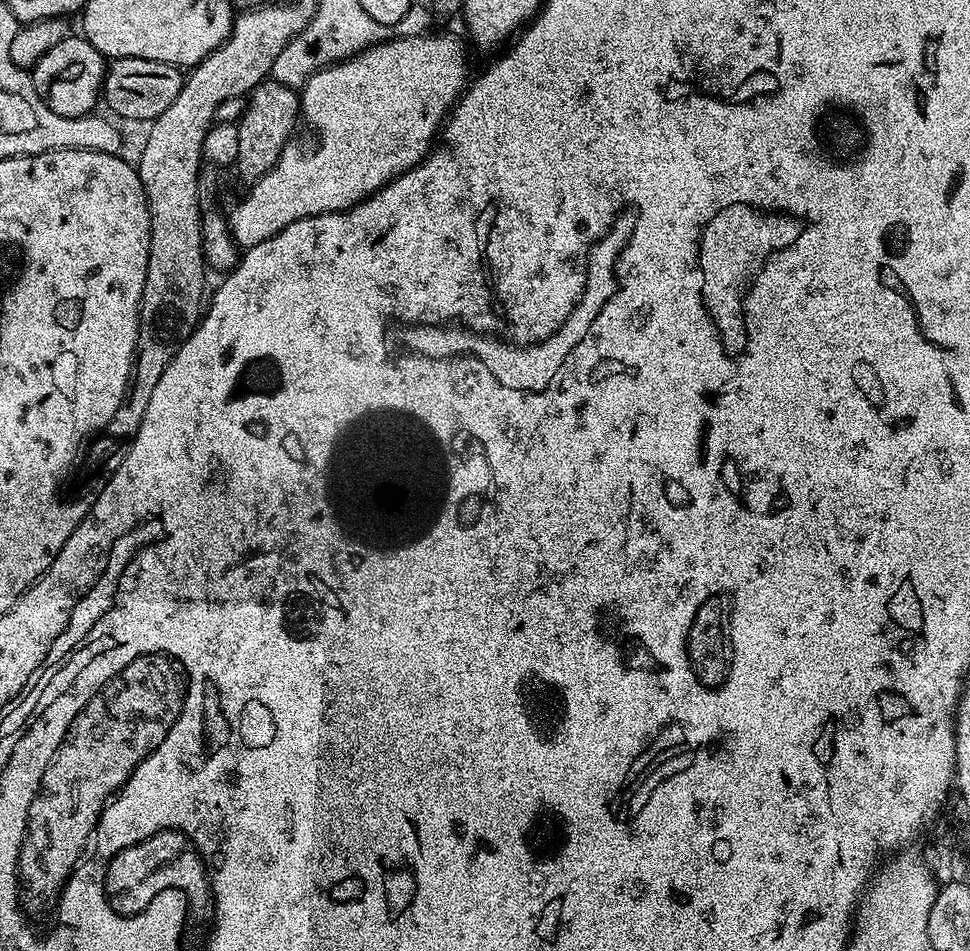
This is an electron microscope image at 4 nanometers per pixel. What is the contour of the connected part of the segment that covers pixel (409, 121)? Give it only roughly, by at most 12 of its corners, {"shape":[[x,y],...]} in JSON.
{"shape":[[456,36],[313,73],[230,213],[241,249],[421,164],[464,80]]}

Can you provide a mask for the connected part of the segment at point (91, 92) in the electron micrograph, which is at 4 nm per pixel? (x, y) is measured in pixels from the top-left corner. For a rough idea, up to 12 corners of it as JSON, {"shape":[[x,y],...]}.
{"shape":[[70,34],[30,69],[62,118],[89,115],[106,57]]}

